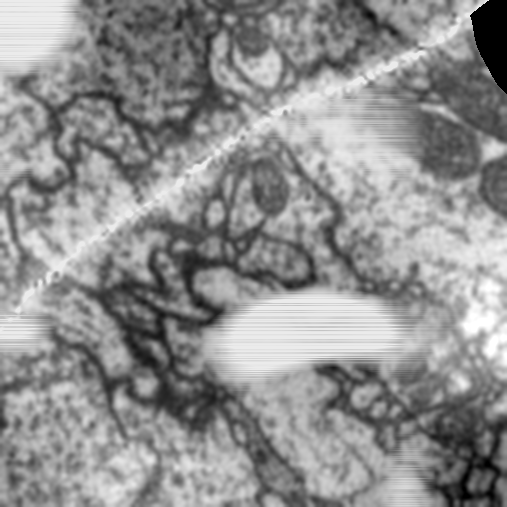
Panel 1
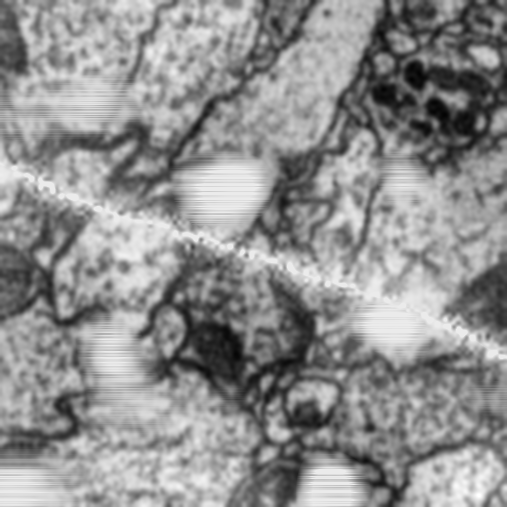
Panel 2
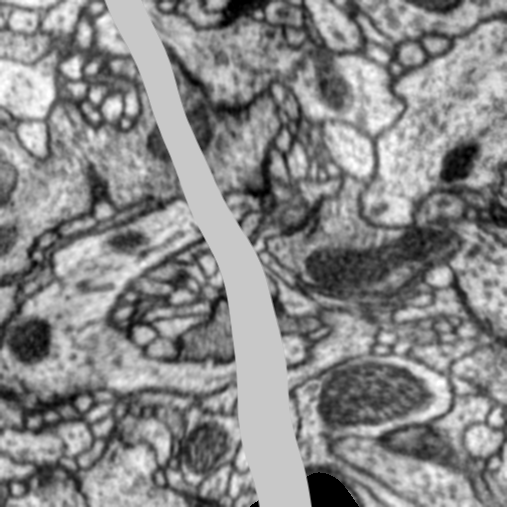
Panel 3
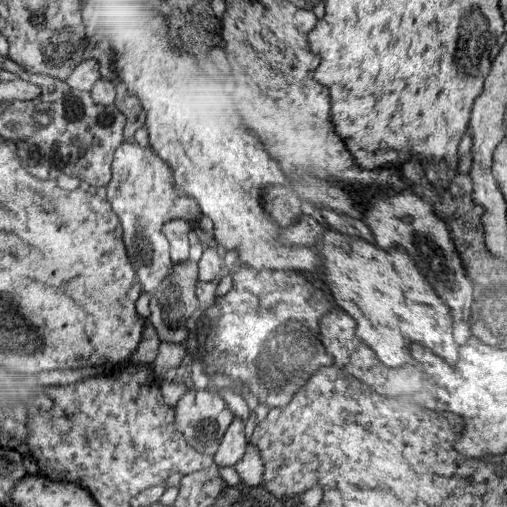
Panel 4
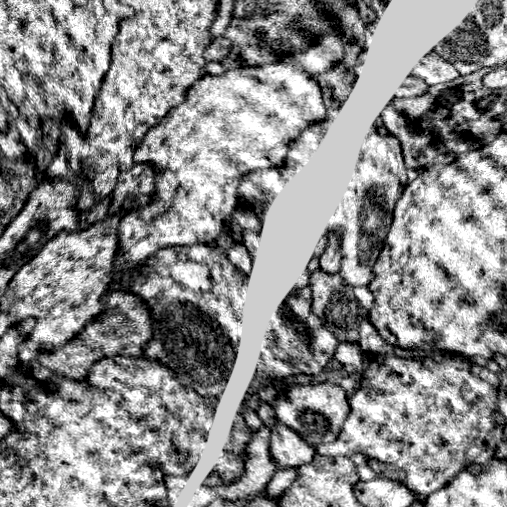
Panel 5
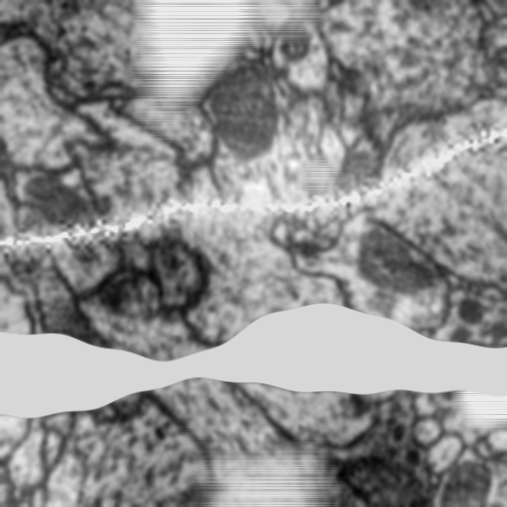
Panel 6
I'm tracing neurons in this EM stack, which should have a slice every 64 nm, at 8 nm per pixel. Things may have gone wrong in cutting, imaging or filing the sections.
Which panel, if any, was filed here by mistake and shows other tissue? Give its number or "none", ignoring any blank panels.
3

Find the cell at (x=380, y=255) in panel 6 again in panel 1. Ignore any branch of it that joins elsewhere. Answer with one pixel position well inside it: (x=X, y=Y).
(x=306, y=217)

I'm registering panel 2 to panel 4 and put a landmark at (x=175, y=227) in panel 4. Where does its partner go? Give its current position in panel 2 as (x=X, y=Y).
(x=303, y=213)

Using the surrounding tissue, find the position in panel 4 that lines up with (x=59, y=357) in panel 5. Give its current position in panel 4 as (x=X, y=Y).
(x=400, y=383)

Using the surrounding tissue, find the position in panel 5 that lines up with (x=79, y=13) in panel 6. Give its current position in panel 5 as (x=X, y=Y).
(x=37, y=469)

